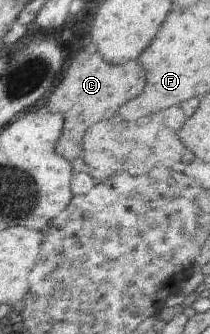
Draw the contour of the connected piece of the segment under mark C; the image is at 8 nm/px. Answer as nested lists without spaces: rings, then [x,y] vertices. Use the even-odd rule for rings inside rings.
[[[83,49],[76,54],[62,77],[66,79],[62,79],[60,85],[45,98],[45,103],[49,112],[59,113],[63,117],[63,128],[60,139],[56,142],[56,153],[66,161],[73,162],[78,157],[83,157],[84,149],[80,147],[80,141],[86,129],[92,123],[110,119],[120,105],[124,105],[128,99],[138,97],[146,83],[146,73],[138,61],[114,65],[104,61],[98,51],[87,53]]]

